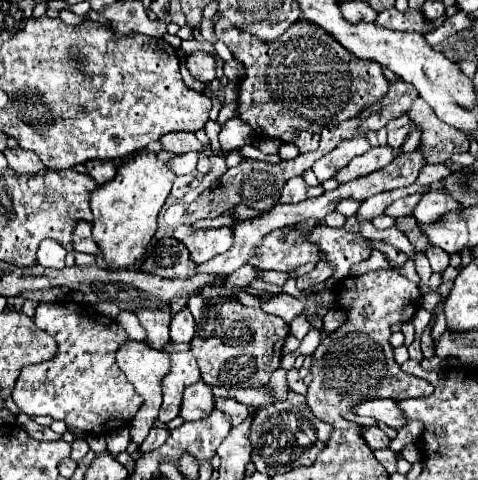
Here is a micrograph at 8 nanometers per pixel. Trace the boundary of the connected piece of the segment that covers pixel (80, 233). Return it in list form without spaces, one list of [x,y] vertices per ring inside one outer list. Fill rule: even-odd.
[[[77,221],[73,235],[71,235],[71,243],[75,251],[85,251],[91,255],[99,255],[99,249],[95,245],[95,241],[91,239],[91,223],[89,221]]]

